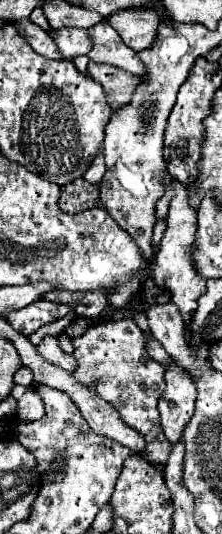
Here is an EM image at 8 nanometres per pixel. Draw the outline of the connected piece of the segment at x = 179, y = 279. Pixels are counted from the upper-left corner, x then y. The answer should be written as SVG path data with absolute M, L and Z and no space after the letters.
M181 185L175 187L175 193L177 195L171 199L169 213L167 213L167 229L163 233L163 239L159 243L159 251L157 251L157 257L153 263L153 279L159 287L165 287L171 291L173 303L179 307L183 319L189 321L193 311L197 309L197 299L205 291L205 279L195 275L195 267L191 261L191 245L195 241L195 231L197 231L195 211L189 207L187 191Z

